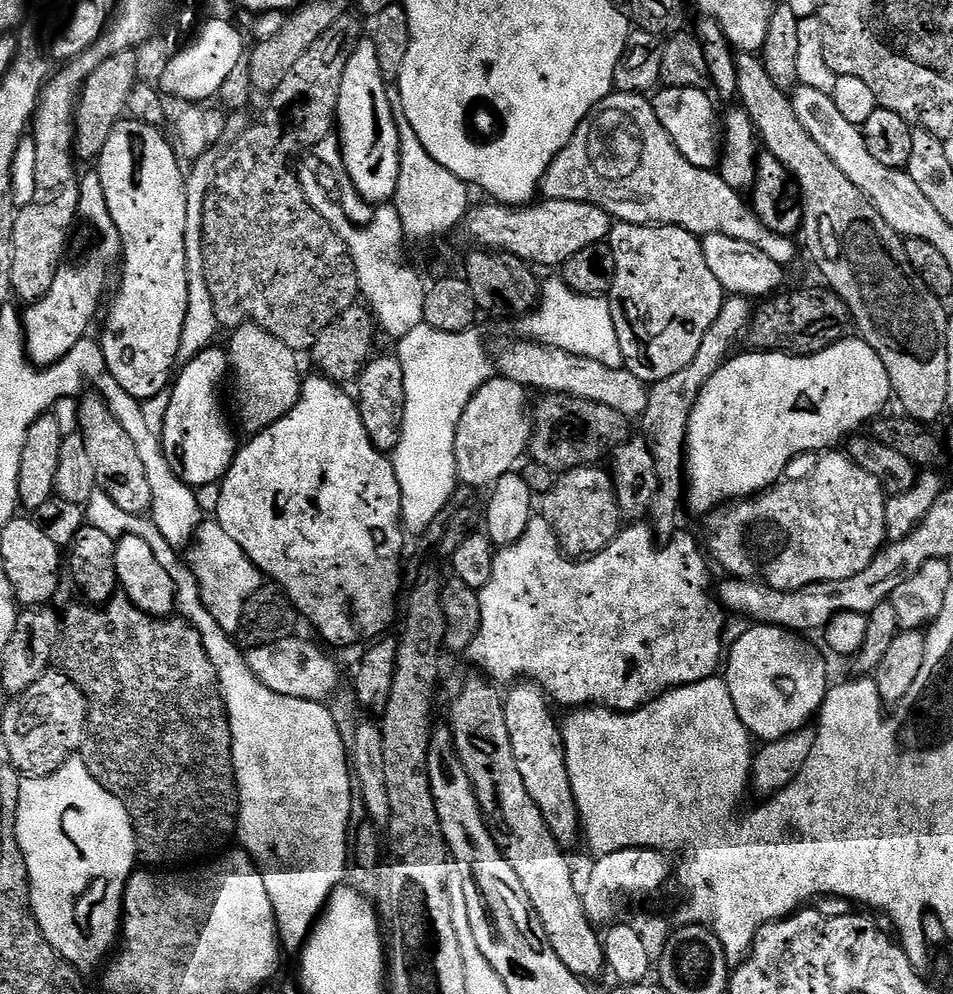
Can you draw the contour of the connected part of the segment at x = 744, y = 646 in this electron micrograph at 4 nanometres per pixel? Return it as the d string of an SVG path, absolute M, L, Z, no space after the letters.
M756 624L748 627L746 634L742 634L742 638L738 638L738 642L731 645L727 653L726 683L730 690L730 698L734 698L734 710L757 741L781 740L783 736L789 736L791 732L805 727L811 721L808 719L811 716L813 719L814 714L819 713L824 707L824 700L830 687L828 664L820 657L819 650L811 648L804 640L807 639L786 628L776 628L773 624Z

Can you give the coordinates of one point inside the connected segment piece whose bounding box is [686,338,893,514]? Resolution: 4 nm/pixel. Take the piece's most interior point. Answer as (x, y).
(742, 432)

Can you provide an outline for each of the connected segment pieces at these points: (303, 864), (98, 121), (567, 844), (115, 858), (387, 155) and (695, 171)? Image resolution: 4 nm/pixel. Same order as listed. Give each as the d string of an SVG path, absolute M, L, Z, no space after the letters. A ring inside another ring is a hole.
M102 491L90 494L86 505L86 520L94 530L102 530L105 534L110 534L112 540L121 540L123 536L137 536L142 538L149 544L150 550L154 550L154 558L158 558L158 563L166 570L166 574L170 574L170 578L174 582L174 590L176 591L175 611L179 613L183 619L194 626L194 630L199 634L202 646L206 646L206 654L210 654L210 662L214 662L214 670L220 679L220 689L224 695L224 702L228 706L228 721L230 722L230 730L232 731L232 757L234 758L234 770L236 771L236 791L240 793L240 815L236 817L236 836L240 840L239 847L252 857L252 863L262 874L262 882L266 882L266 894L270 894L270 902L274 906L274 914L276 915L276 929L280 932L280 943L285 953L299 953L303 949L305 940L311 929L315 928L317 920L320 919L325 908L328 907L328 900L337 888L345 883L344 871L347 870L348 864L350 868L350 828L348 832L348 819L352 816L352 796L354 800L354 776L350 771L350 752L344 748L341 735L331 718L331 710L327 703L318 700L303 700L302 698L290 698L286 694L274 694L274 690L270 690L266 686L262 686L262 682L258 682L258 678L250 670L247 655L242 651L239 644L229 633L222 630L222 626L218 626L218 621L214 619L214 614L210 614L210 610L202 602L202 594L198 586L198 578L194 578L194 570L188 565L187 559L176 549L170 546L170 542L166 542L166 538L162 538L162 534L158 530L156 523L147 515L135 516L134 514L126 514L126 510L120 509L113 500Z
M132 50L114 54L102 61L90 74L90 78L86 78L84 89L80 92L80 100L76 104L76 146L74 152L81 161L99 161L114 126L119 124L127 113L127 99L130 98L130 92L138 81L136 55L137 53Z
M521 679L509 688L512 689L509 690L508 696L506 692L503 697L506 734L510 734L510 750L514 754L515 764L518 765L518 774L522 774L522 782L526 782L526 791L530 794L530 798L534 798L534 806L538 806L542 818L546 818L546 826L550 830L550 834L554 834L554 838L560 843L561 848L571 850L576 843L578 845L581 843L582 829L580 815L574 802L574 790L570 786L570 774L564 754L564 733L561 725L552 717L552 712L548 709L550 697L539 684Z
M77 754L54 770L54 774L21 779L16 841L28 867L32 912L42 934L56 953L78 970L94 967L108 951L113 951L121 935L124 885L138 864L136 835L126 806L98 783L94 774L90 774L83 755Z
M370 38L361 39L349 52L346 70L342 70L336 124L347 179L355 189L355 195L372 206L395 197L400 173L400 131L396 125L393 97L392 100L388 97L388 88L384 84L387 84L386 78L378 66L378 50L374 42Z
M613 91L593 106L591 114L574 130L568 145L550 162L540 182L540 192L549 200L573 200L604 208L609 216L626 224L672 224L701 238L714 234L738 238L738 242L750 242L750 246L762 250L766 258L774 258L781 266L796 260L797 241L771 232L756 217L751 203L745 197L743 200L737 189L726 186L719 171L700 169L688 161L658 120L653 101L644 94Z

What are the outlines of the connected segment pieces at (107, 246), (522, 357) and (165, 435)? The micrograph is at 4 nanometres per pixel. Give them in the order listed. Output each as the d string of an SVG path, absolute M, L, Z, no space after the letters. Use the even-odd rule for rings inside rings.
M92 168L79 177L79 210L77 215L83 220L91 220L96 228L98 242L81 262L62 264L55 275L54 284L47 295L33 301L23 311L22 323L25 333L25 348L29 360L37 367L48 367L56 364L66 356L85 336L90 322L95 318L108 284L108 274L112 264L117 263L123 255L121 235L110 217L106 205L105 190L99 169Z
M516 338L513 344L506 345L501 350L500 357L495 357L494 364L499 375L510 382L518 382L525 390L537 388L537 393L540 394L559 392L562 396L598 402L629 418L643 417L646 410L649 385L625 367L602 366L602 362L594 362L594 358L582 358L578 354L570 354L566 350L523 338Z
M207 347L187 361L184 369L179 369L170 388L169 410L162 433L164 453L174 474L178 474L193 490L223 480L238 451L238 443L220 409L220 383L224 375L229 375L229 357L223 347L216 347Z

